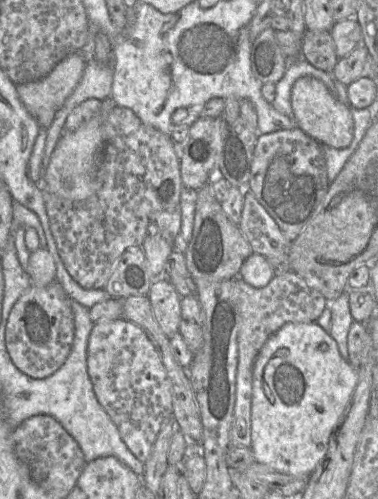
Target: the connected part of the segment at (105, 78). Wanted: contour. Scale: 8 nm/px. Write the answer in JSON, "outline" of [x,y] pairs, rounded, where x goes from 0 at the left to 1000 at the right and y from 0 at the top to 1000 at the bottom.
{"outline":[[[251,116],[230,122],[214,160],[146,230],[138,248],[124,257],[122,293],[111,321],[114,353],[143,297],[167,267],[167,255],[183,228],[230,198],[251,196],[272,202],[286,194],[296,194],[299,158],[299,132],[270,128]]]}

